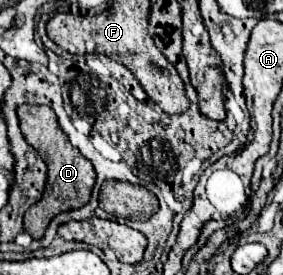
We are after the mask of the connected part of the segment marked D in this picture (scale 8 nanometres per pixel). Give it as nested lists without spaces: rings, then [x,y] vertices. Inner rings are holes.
[[[25,103],[25,105],[17,107],[17,117],[19,117],[19,127],[21,127],[25,141],[29,145],[33,145],[35,151],[41,155],[41,159],[47,163],[45,191],[43,191],[41,199],[25,211],[25,217],[23,217],[25,219],[25,231],[31,237],[41,239],[43,233],[45,233],[45,227],[49,225],[49,221],[57,213],[67,211],[67,209],[79,209],[89,201],[91,189],[95,185],[95,169],[77,149],[71,147],[65,133],[61,131],[61,127],[57,123],[57,115],[53,113],[51,107],[47,107],[47,105],[27,105]]]

